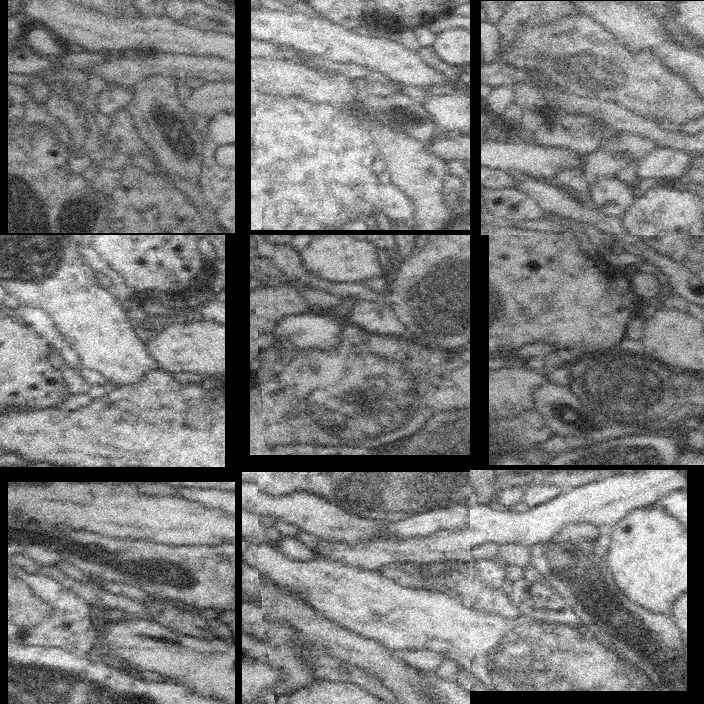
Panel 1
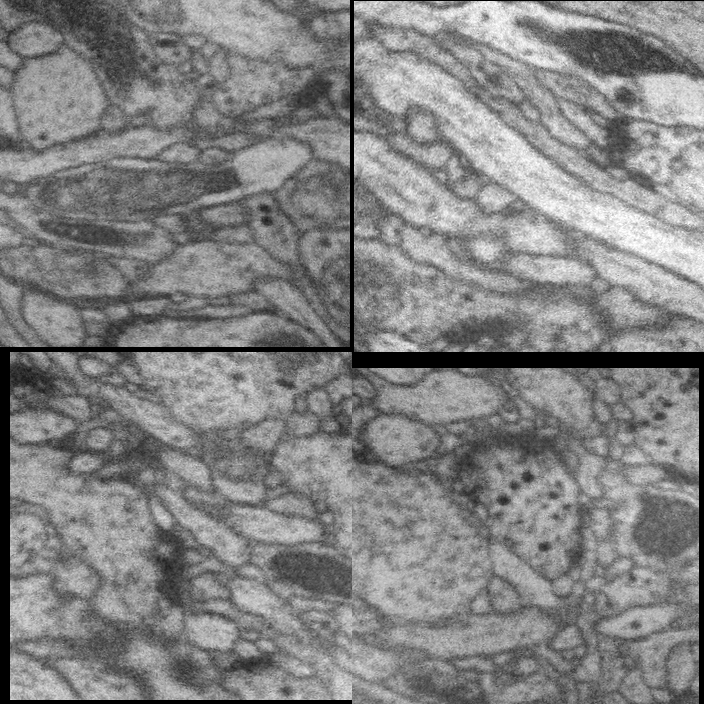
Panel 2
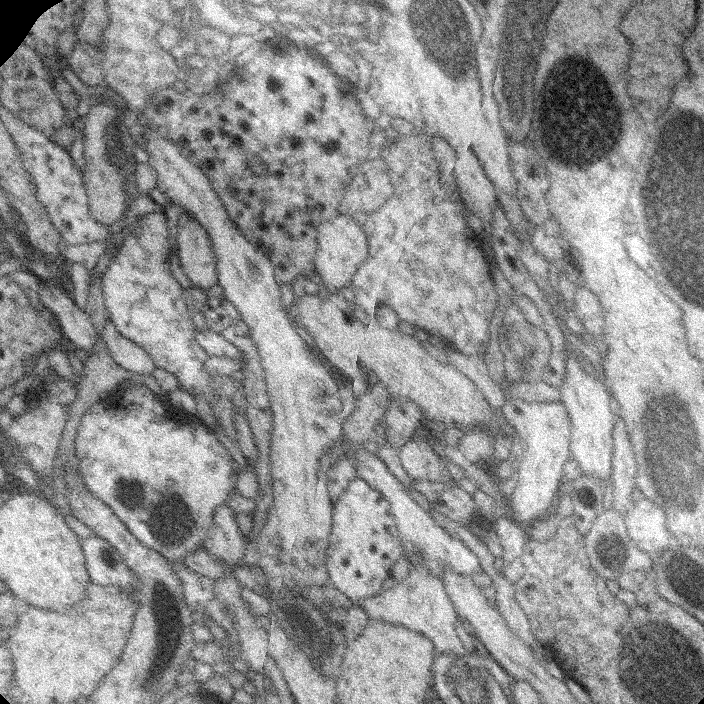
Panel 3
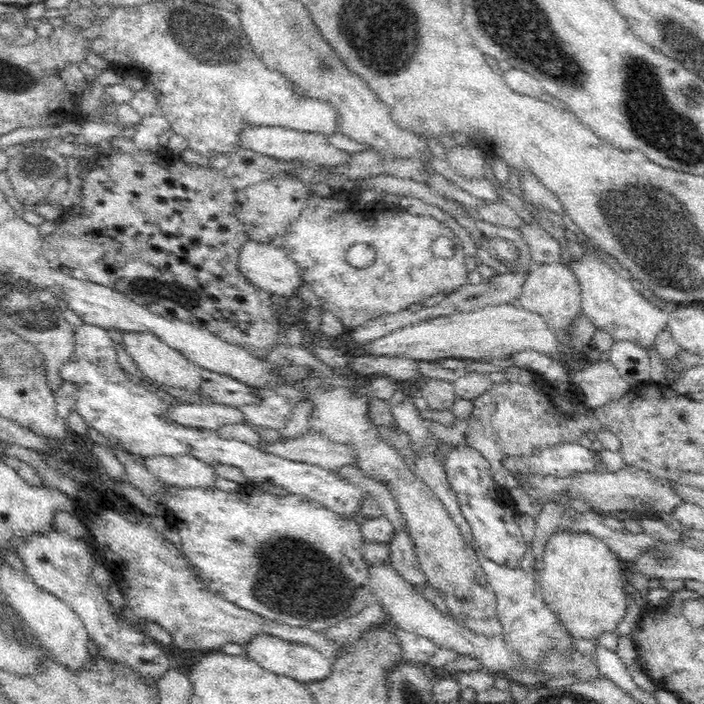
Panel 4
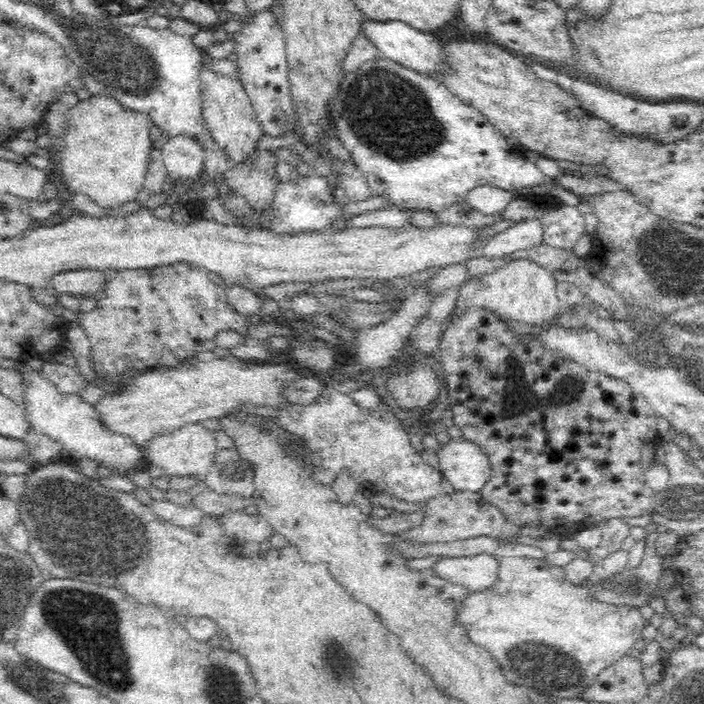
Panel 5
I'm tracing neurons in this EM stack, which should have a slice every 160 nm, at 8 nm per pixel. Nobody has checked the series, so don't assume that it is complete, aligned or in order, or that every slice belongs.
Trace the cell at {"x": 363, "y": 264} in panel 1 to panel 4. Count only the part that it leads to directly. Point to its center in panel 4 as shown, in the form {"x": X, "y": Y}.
{"x": 262, "y": 264}

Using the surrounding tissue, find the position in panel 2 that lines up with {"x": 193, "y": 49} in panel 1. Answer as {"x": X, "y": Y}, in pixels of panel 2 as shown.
{"x": 474, "y": 697}

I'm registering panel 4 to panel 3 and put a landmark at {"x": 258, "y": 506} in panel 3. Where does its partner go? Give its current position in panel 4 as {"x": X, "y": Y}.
{"x": 386, "y": 525}

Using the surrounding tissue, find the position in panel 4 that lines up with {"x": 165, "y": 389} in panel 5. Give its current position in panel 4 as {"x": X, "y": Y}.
{"x": 545, "y": 344}

